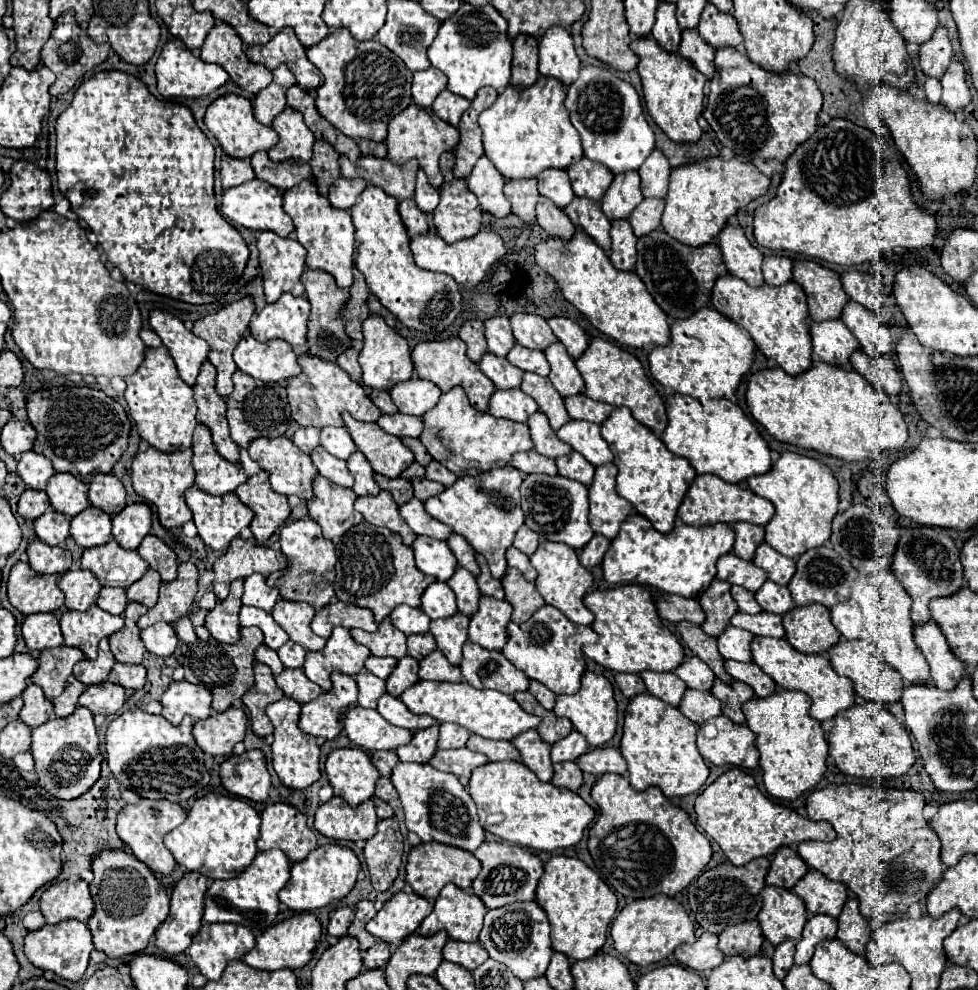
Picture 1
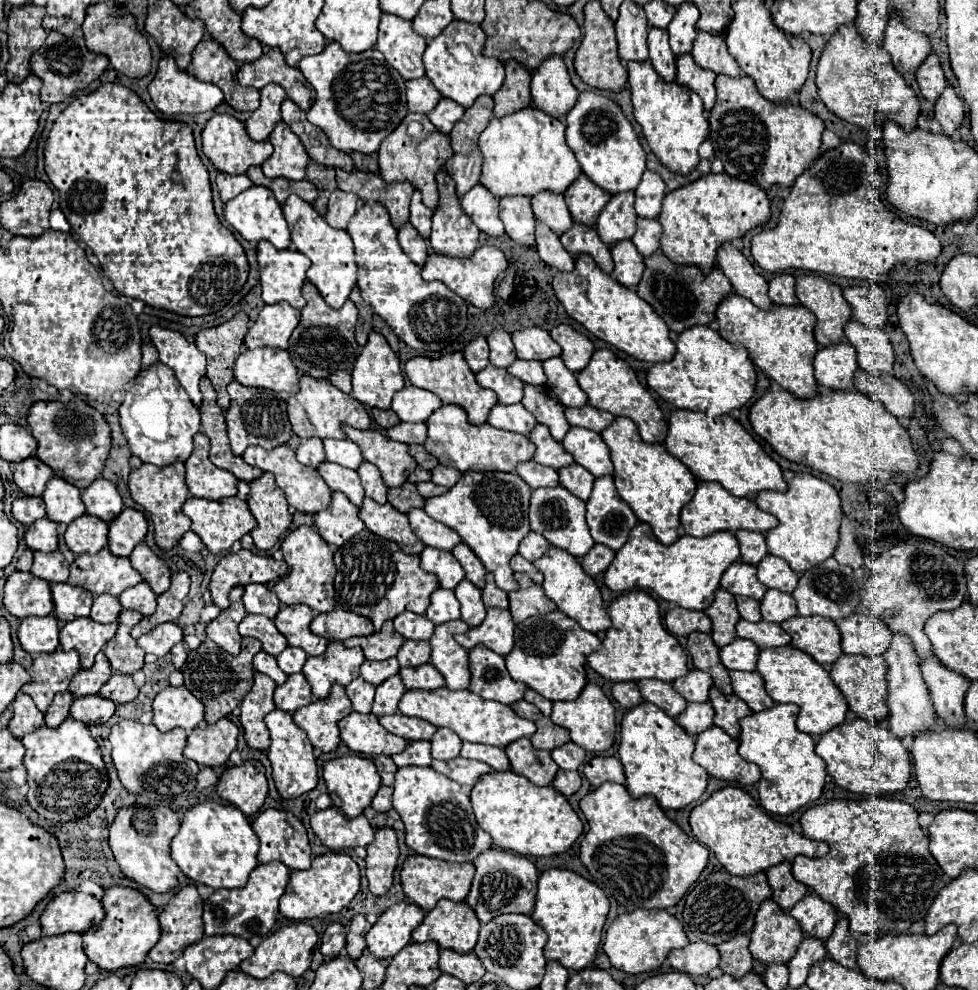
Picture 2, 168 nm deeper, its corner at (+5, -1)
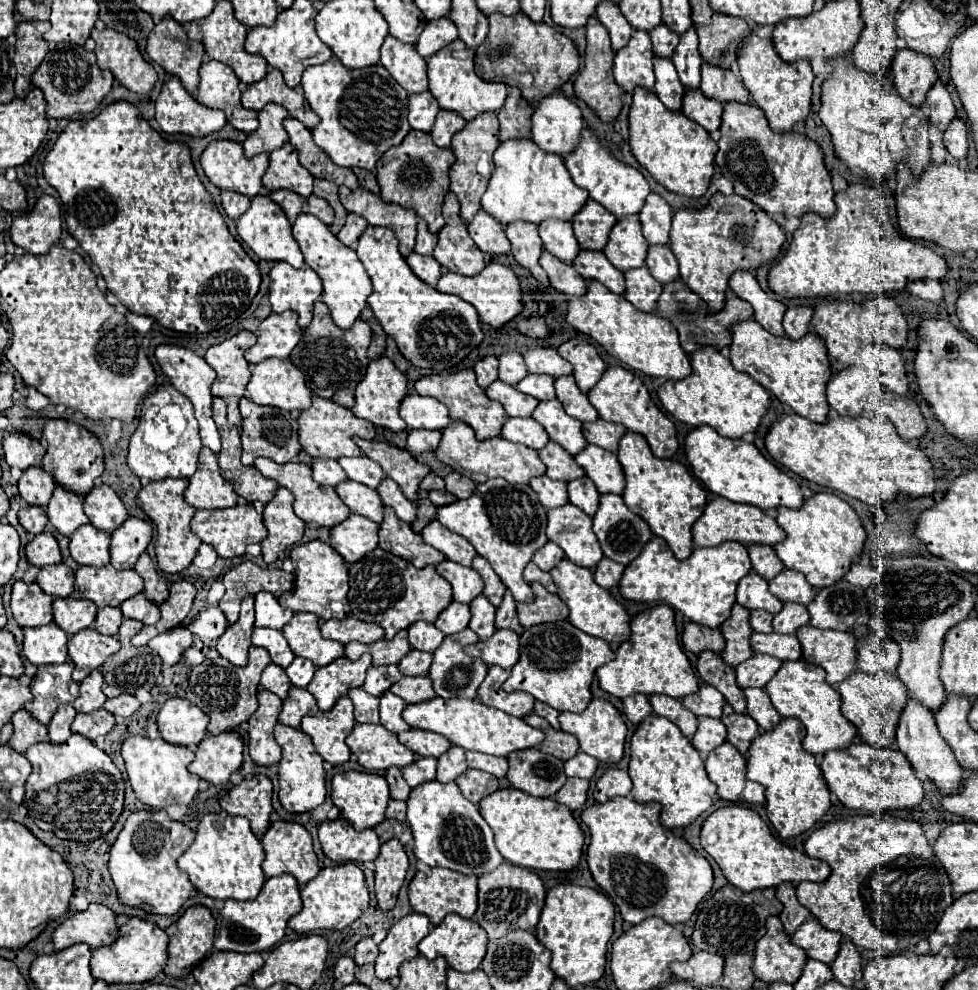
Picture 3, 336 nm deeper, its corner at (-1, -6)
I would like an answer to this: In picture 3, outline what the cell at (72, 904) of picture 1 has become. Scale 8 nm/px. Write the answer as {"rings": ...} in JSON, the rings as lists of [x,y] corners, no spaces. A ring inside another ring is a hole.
{"rings":[[[89,904],[87,910],[63,920],[53,932],[55,950],[65,950],[75,942],[85,942],[91,948],[107,946],[117,938],[115,912],[103,904]]]}

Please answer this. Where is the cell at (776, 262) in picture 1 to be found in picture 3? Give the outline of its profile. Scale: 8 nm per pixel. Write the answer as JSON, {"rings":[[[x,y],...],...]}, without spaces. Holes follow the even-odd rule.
{"rings":[[[789,306],[783,318],[783,328],[787,332],[789,338],[797,340],[801,336],[805,336],[805,332],[811,330],[811,316],[813,316],[813,308],[811,306]]]}

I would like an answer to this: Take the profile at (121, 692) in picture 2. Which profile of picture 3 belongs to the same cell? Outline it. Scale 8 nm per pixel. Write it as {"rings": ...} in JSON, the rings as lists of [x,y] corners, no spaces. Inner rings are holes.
{"rings":[[[121,694],[121,696],[109,698],[109,700],[105,702],[105,710],[113,712],[115,716],[123,716],[123,718],[135,714],[135,712],[139,710],[139,706],[141,706],[141,704],[139,704],[139,700],[137,700],[133,694]]]}

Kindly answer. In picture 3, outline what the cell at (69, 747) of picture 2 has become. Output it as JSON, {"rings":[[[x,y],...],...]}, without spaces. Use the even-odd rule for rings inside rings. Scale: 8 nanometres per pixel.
{"rings":[[[71,734],[71,738],[63,744],[53,744],[53,742],[39,742],[33,744],[31,748],[27,748],[25,758],[31,762],[33,772],[27,778],[25,784],[25,808],[29,810],[29,816],[33,818],[33,822],[47,832],[53,832],[59,838],[65,840],[81,840],[81,842],[89,842],[95,840],[103,834],[107,834],[115,820],[119,818],[121,810],[123,810],[123,776],[117,770],[117,766],[111,762],[111,758],[99,750],[95,746],[95,742],[89,742],[89,738],[79,736],[79,734]]]}

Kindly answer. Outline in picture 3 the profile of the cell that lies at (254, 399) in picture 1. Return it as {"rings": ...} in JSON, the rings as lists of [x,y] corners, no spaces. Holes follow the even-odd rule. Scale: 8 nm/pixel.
{"rings":[[[241,398],[239,408],[241,408],[241,416],[243,416],[243,424],[241,424],[243,456],[241,456],[241,462],[245,466],[253,466],[255,458],[259,458],[259,456],[271,458],[277,464],[291,462],[297,456],[297,452],[301,450],[301,444],[297,440],[297,420],[289,412],[285,412],[281,408],[273,408],[273,406],[259,406],[249,398]]]}

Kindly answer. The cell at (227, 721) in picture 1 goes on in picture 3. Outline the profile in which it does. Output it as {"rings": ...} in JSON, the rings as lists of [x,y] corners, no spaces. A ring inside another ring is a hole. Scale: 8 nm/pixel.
{"rings":[[[223,732],[207,736],[199,742],[195,760],[189,764],[189,772],[211,784],[223,784],[229,780],[243,762],[243,740],[237,732]]]}

